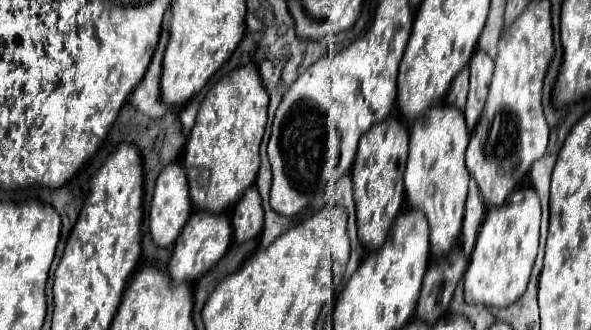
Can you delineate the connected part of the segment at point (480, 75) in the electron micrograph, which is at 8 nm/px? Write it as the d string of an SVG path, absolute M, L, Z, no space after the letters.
M477 49L473 53L473 57L471 57L469 69L471 69L471 87L469 87L469 99L467 99L467 107L465 107L465 117L467 117L469 131L473 131L477 121L479 121L479 115L483 111L485 99L487 99L491 75L493 75L493 59L485 51Z

